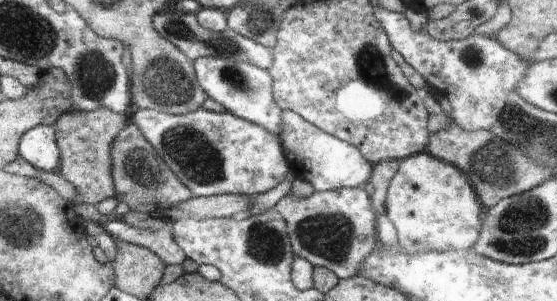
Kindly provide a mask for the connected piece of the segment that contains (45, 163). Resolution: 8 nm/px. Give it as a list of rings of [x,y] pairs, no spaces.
[[[39,125],[30,128],[19,143],[19,156],[33,168],[56,172],[59,164],[59,146],[54,125]]]

